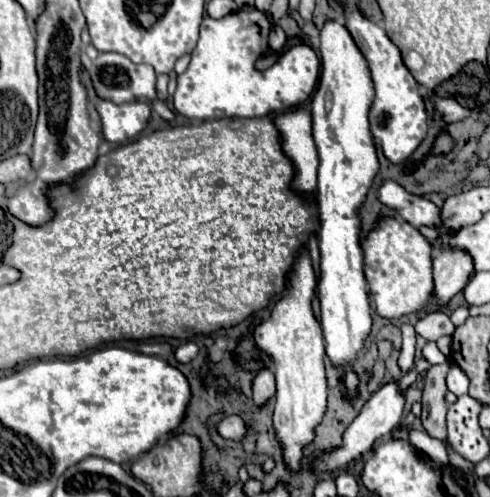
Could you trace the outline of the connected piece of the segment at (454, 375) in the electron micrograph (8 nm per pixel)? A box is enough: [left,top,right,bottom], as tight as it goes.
[448,366,468,396]

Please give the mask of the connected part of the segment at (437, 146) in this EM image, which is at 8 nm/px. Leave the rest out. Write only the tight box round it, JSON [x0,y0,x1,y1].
[430,130,454,154]

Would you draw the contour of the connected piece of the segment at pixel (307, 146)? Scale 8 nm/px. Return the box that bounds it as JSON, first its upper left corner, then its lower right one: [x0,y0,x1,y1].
[274,110,316,194]

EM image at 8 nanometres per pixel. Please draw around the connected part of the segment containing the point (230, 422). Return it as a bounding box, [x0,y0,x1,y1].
[218,416,246,440]

